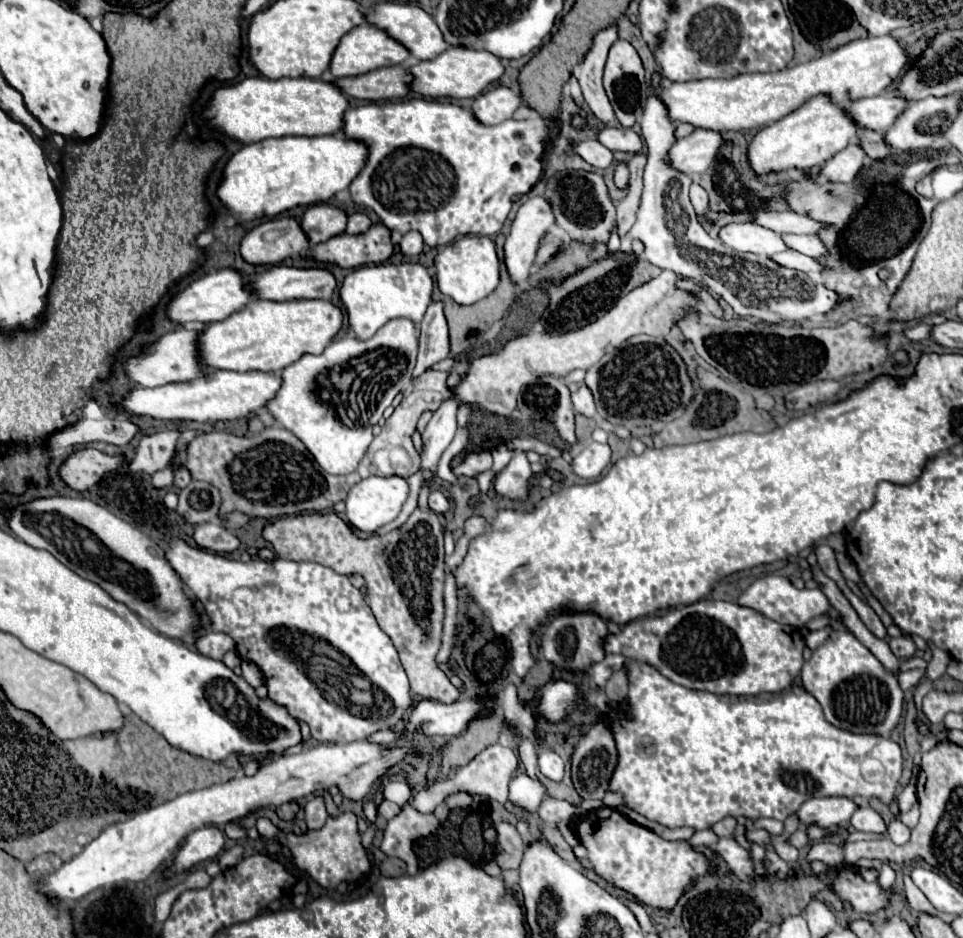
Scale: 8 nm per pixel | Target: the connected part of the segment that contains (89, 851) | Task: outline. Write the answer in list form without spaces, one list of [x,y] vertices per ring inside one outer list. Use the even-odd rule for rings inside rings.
[[[352,741],[346,745],[320,743],[298,755],[286,755],[276,761],[268,761],[254,777],[240,777],[228,783],[212,785],[208,789],[190,791],[158,807],[136,813],[128,821],[108,825],[78,855],[64,861],[56,871],[42,873],[36,879],[36,889],[46,899],[56,901],[58,905],[68,905],[110,883],[144,881],[166,859],[172,857],[178,845],[194,829],[206,825],[226,825],[262,807],[280,807],[282,803],[308,797],[328,787],[338,787],[340,795],[350,801],[362,801],[382,781],[382,777],[386,777],[394,767],[400,765],[400,761],[404,761],[406,755],[416,755],[422,759],[422,749],[370,741]]]

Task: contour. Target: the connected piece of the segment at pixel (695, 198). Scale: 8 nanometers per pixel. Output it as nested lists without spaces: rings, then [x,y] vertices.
[[[692,183],[690,185],[690,201],[696,209],[698,215],[706,215],[706,209],[708,209],[708,193],[698,185],[698,183]]]

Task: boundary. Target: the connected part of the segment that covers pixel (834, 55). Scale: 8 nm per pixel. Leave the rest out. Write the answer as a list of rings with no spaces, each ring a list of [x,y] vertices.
[[[890,35],[866,37],[850,41],[834,51],[826,51],[820,57],[786,67],[776,73],[748,73],[732,79],[700,79],[688,83],[664,83],[658,91],[658,99],[668,111],[672,123],[690,123],[694,127],[712,131],[746,131],[766,127],[786,113],[798,109],[810,97],[826,95],[836,105],[846,105],[862,97],[880,95],[902,69],[910,67],[912,59],[904,55],[898,41]]]

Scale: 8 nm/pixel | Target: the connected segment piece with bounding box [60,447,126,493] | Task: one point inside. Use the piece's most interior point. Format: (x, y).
(84, 468)

